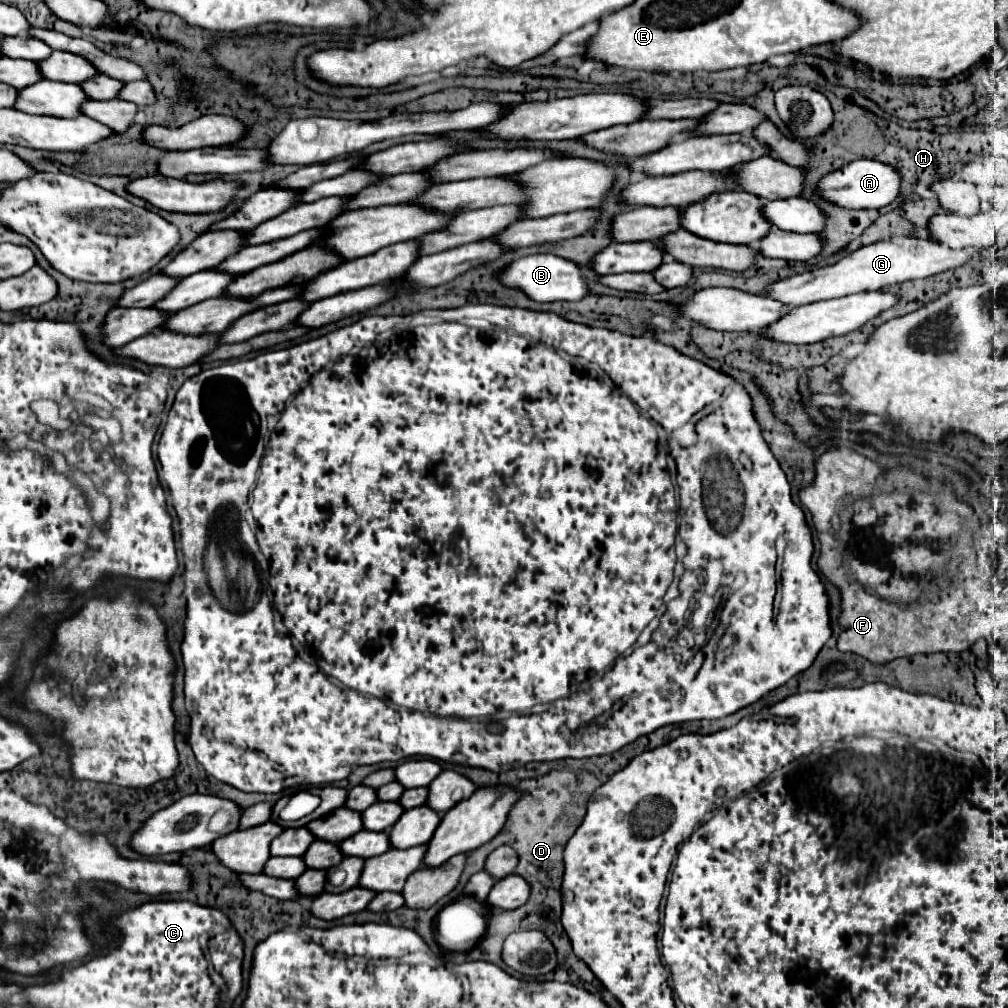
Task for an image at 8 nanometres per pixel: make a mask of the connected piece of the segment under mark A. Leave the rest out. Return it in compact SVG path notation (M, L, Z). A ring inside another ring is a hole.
M856 159L844 165L842 169L828 173L818 183L818 193L828 201L838 203L840 207L878 209L892 203L900 195L900 187L902 187L902 173L896 167L882 165L880 161L872 161L872 159Z

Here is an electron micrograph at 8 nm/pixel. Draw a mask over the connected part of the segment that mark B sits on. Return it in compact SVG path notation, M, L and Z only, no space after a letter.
M530 255L530 257L520 257L512 265L508 265L502 271L500 281L506 287L516 287L522 289L528 297L540 303L550 303L550 301L580 301L588 295L592 295L590 287L586 285L586 279L582 275L582 267L570 259L558 257L558 255Z

